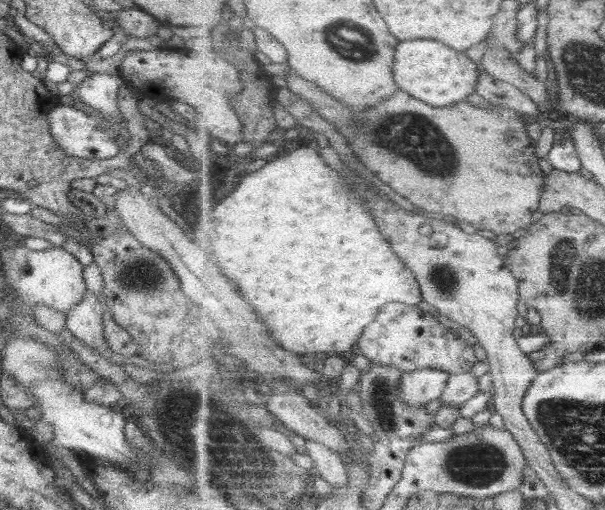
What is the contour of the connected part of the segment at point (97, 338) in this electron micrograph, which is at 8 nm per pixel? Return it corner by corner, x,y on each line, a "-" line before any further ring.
85,292
81,302
64,316
65,329
85,346
95,350
99,357
113,365
121,366
125,362
124,356
115,354
105,343
102,309
93,294

